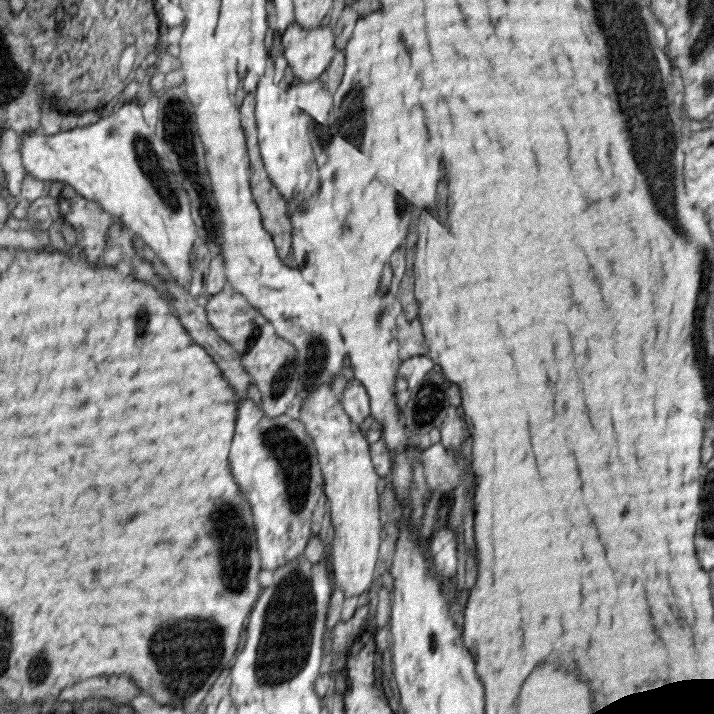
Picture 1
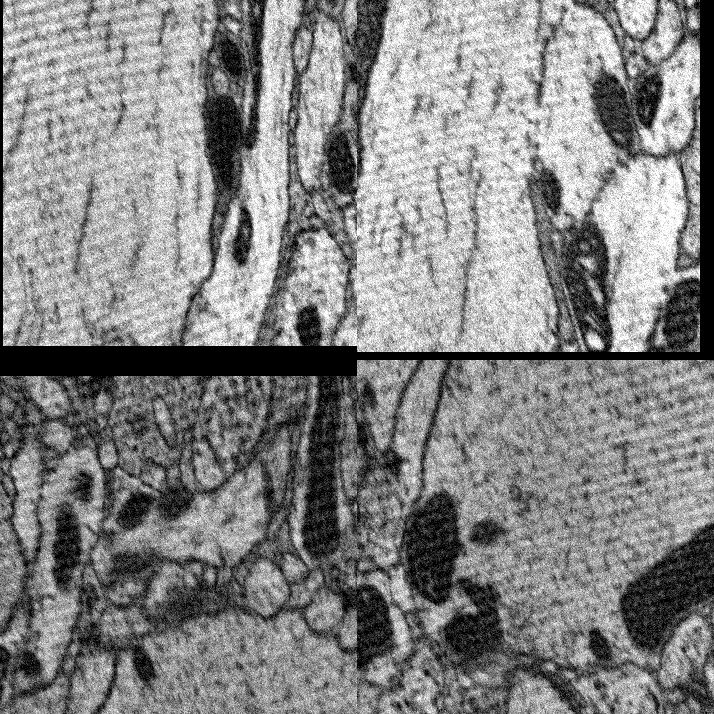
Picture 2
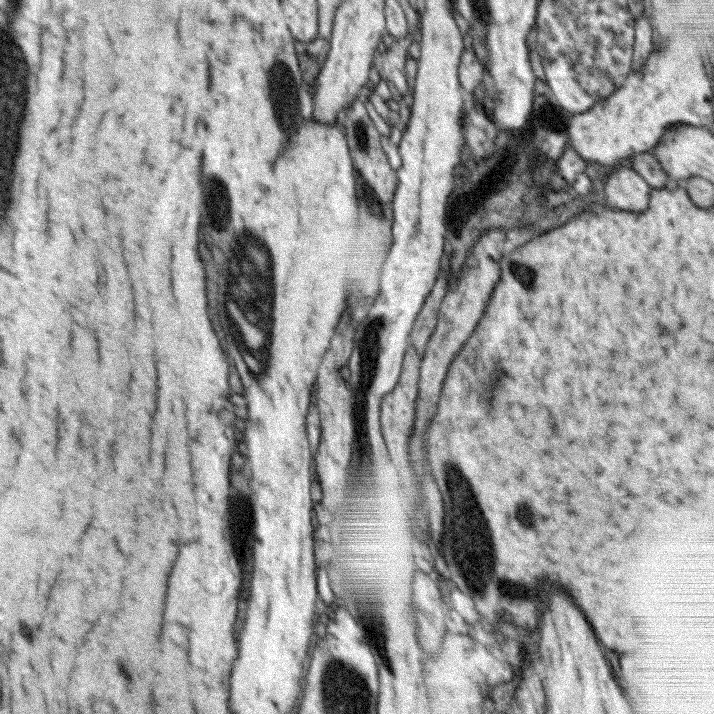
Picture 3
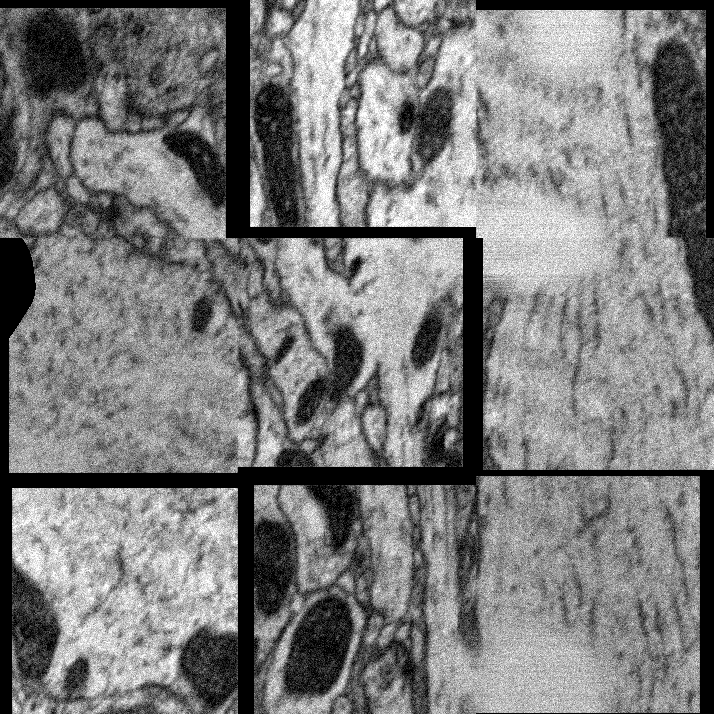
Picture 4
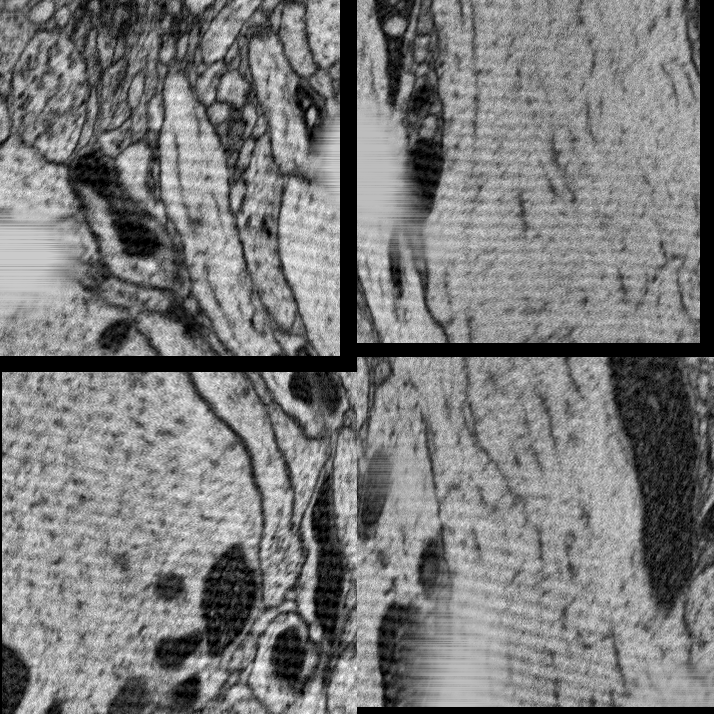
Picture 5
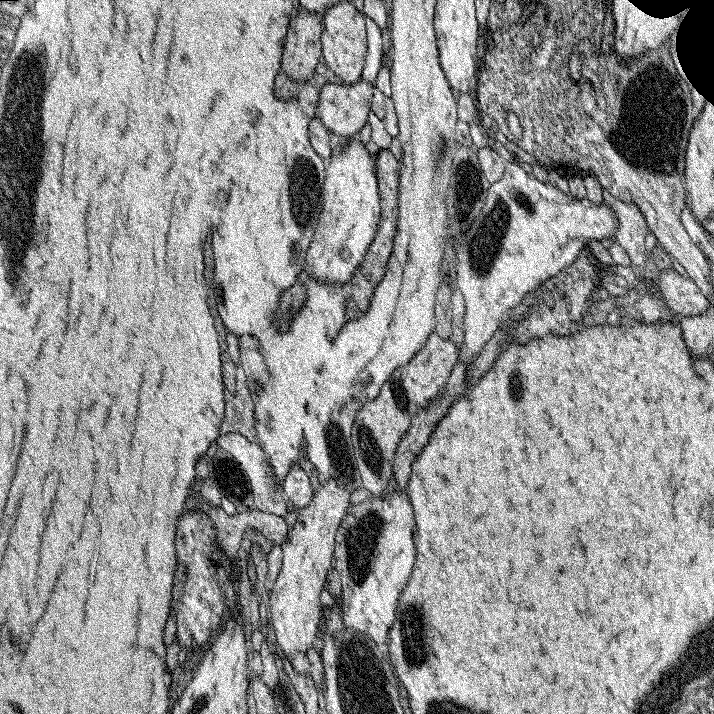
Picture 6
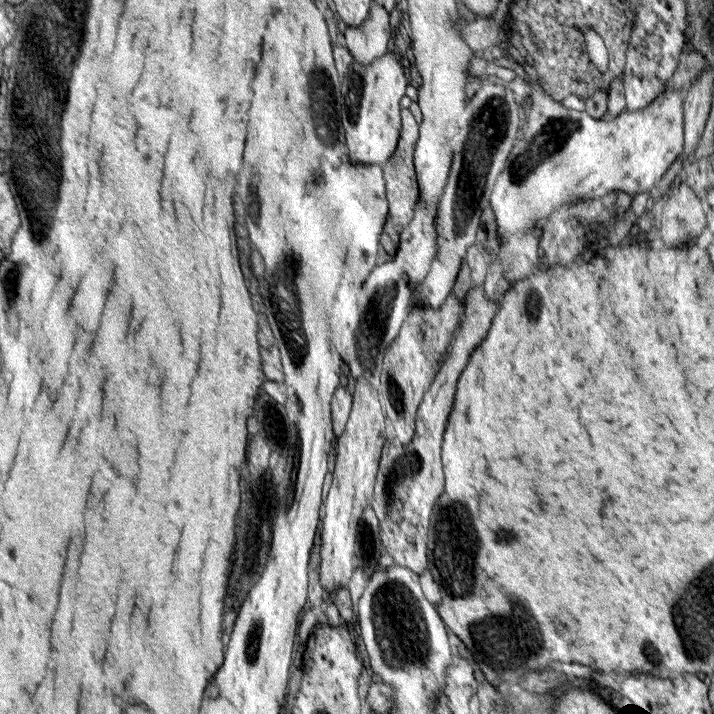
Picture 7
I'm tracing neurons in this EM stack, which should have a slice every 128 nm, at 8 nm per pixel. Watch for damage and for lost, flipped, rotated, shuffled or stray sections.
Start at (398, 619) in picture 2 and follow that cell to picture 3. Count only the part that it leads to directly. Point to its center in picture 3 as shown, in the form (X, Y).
(430, 609)

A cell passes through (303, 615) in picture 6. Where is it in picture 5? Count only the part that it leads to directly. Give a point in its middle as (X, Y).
(351, 504)

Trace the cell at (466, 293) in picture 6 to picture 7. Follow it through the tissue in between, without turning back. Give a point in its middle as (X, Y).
(558, 161)

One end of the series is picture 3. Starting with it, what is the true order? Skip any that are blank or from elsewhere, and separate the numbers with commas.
3, 5, 2, 7, 4, 1, 6

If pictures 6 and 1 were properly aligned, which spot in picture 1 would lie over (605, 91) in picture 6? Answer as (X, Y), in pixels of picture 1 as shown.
(21, 44)

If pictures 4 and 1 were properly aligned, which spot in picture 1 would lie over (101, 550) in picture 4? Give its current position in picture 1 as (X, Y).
(54, 542)

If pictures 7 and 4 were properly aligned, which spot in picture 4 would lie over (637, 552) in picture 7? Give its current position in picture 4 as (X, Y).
(99, 556)

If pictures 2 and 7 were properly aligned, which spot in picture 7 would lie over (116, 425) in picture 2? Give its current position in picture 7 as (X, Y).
(530, 45)

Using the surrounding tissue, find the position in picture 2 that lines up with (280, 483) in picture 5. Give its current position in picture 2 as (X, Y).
(406, 401)

